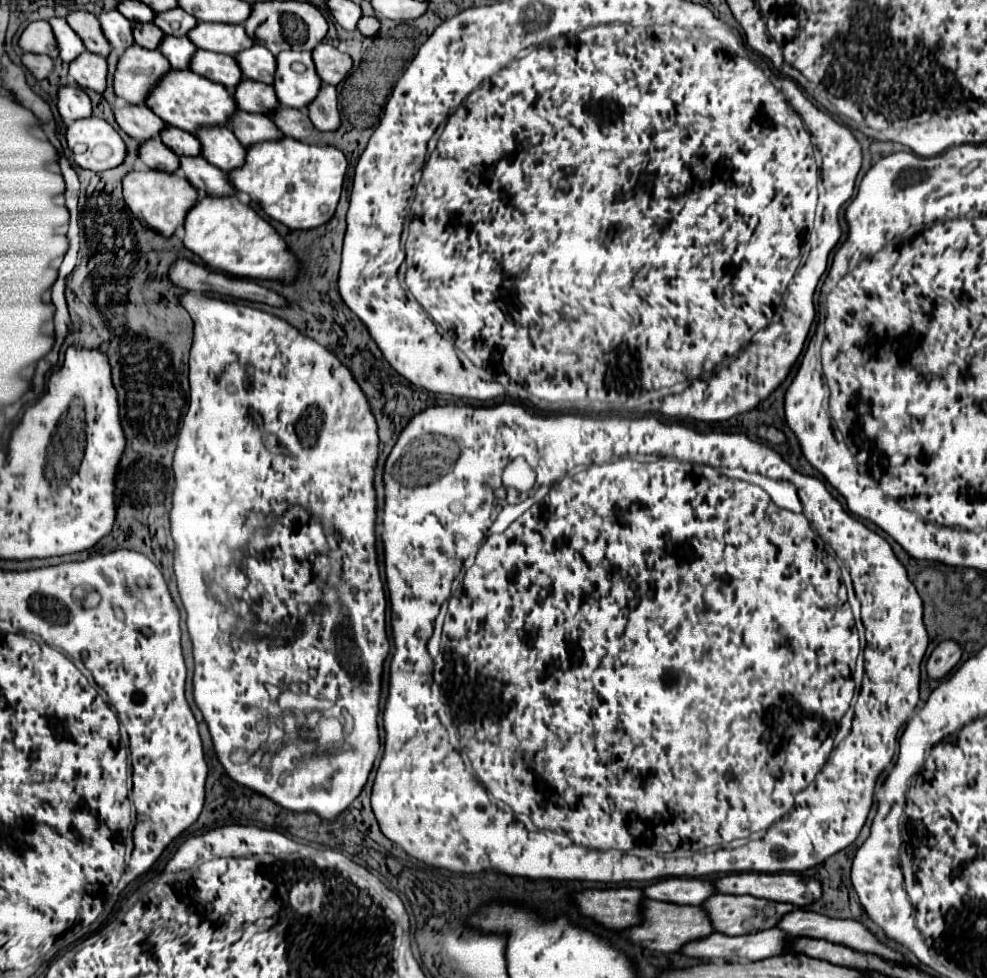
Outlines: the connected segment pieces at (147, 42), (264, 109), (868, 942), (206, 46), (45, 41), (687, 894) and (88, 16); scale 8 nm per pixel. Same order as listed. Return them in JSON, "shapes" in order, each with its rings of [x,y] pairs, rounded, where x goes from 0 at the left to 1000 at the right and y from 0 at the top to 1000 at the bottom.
{"shapes":[[[[137,22],[135,25],[135,39],[137,39],[137,45],[145,47],[145,49],[151,49],[151,51],[157,51],[163,43],[167,35],[163,35],[163,31],[159,31],[159,27],[155,27],[155,22]]],[[[246,80],[240,86],[236,98],[238,98],[240,110],[242,112],[248,112],[248,115],[273,117],[283,106],[277,88],[264,86],[264,84],[254,84],[250,80]]],[[[801,930],[797,933],[789,943],[787,943],[787,949],[797,953],[799,957],[807,959],[807,957],[818,957],[818,959],[834,959],[834,961],[840,961],[840,963],[846,963],[846,965],[854,965],[854,967],[860,967],[864,971],[872,971],[872,973],[882,973],[882,975],[891,975],[899,982],[907,982],[907,984],[919,984],[911,973],[907,971],[901,971],[899,967],[895,967],[874,945],[866,943],[866,941],[844,941],[844,939],[838,939],[838,937],[832,937],[832,935],[826,935],[826,933],[818,933],[818,930]]],[[[202,22],[196,31],[191,31],[189,39],[204,51],[224,53],[224,55],[240,55],[240,51],[248,51],[256,47],[256,41],[248,35],[244,25],[224,25],[224,22]]],[[[37,20],[37,22],[31,22],[21,39],[19,39],[19,49],[23,53],[33,53],[33,55],[48,55],[52,57],[54,61],[60,57],[60,51],[58,51],[58,43],[54,39],[54,33],[50,31],[48,22],[46,20]]],[[[676,898],[651,908],[653,918],[682,922],[682,924],[710,924],[718,918],[718,900],[700,898]]],[[[76,10],[76,12],[70,12],[66,16],[66,20],[78,33],[78,37],[84,41],[84,45],[90,53],[100,55],[100,57],[110,57],[110,53],[112,53],[110,43],[106,43],[106,37],[102,35],[102,27],[92,12]]]]}

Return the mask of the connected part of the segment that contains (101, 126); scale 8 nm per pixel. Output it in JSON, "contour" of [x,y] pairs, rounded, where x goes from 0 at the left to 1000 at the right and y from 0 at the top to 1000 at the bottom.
{"contour":[[[90,119],[68,127],[68,149],[72,164],[88,174],[110,174],[125,166],[127,145],[119,133],[102,121]]]}

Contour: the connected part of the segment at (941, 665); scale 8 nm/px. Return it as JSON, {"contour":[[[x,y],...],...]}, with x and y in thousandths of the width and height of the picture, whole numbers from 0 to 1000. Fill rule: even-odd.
{"contour":[[[964,654],[953,656],[939,675],[939,691],[943,695],[957,693],[964,687],[964,683],[972,677],[972,673],[974,673],[974,663],[970,656]]]}

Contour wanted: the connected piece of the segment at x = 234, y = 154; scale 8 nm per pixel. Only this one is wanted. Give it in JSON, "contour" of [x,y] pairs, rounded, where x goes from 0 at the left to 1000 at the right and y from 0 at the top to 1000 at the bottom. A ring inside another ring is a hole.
{"contour":[[[204,129],[198,135],[204,145],[204,160],[216,170],[232,176],[236,170],[244,170],[248,162],[248,151],[240,145],[238,137],[228,129]]]}

